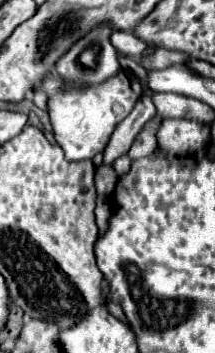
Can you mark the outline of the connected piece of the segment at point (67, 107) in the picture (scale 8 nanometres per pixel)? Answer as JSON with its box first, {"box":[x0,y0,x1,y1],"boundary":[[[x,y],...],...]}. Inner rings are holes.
{"box":[43,73,143,161],"boundary":[[[119,73],[103,85],[95,85],[95,89],[63,91],[61,87],[63,81],[59,81],[55,75],[43,83],[43,89],[49,93],[49,117],[55,131],[55,141],[63,149],[67,161],[93,159],[97,153],[101,153],[107,147],[115,127],[131,113],[143,93],[141,81],[131,73]]]}

